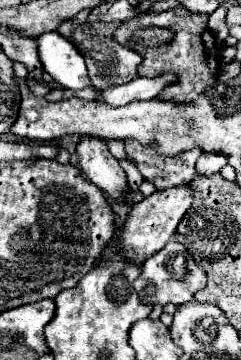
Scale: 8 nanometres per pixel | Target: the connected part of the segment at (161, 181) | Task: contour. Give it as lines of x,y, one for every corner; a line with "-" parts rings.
126,140
126,154
136,164
144,180
152,182
158,190
172,186
184,186
196,178
196,160
202,154
198,146
184,150
176,156
164,156
156,144
142,146
136,140

